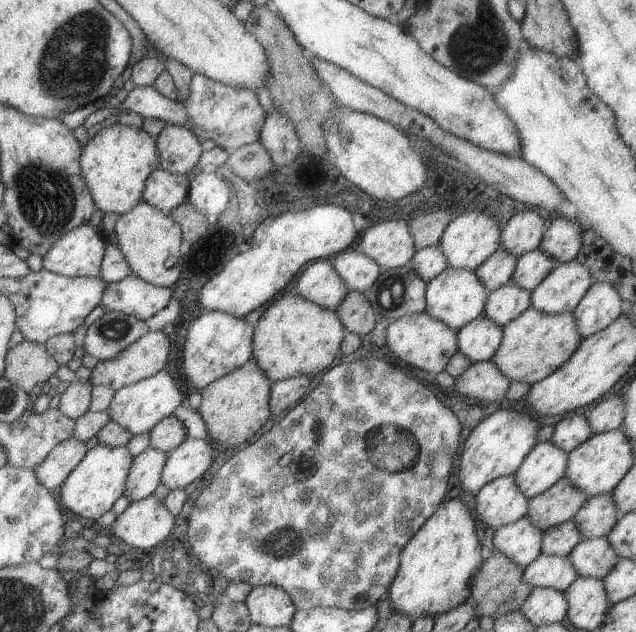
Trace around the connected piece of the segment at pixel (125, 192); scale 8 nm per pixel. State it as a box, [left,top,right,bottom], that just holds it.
[79,123,159,216]

